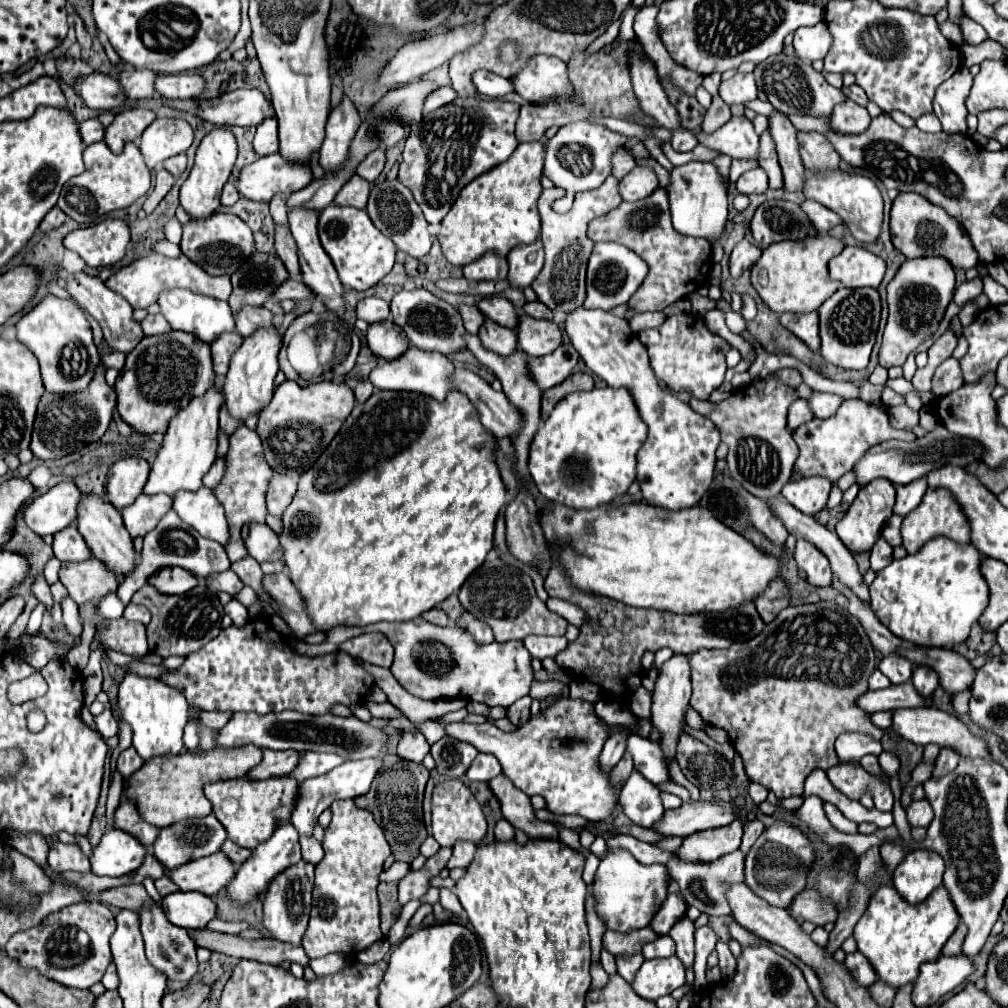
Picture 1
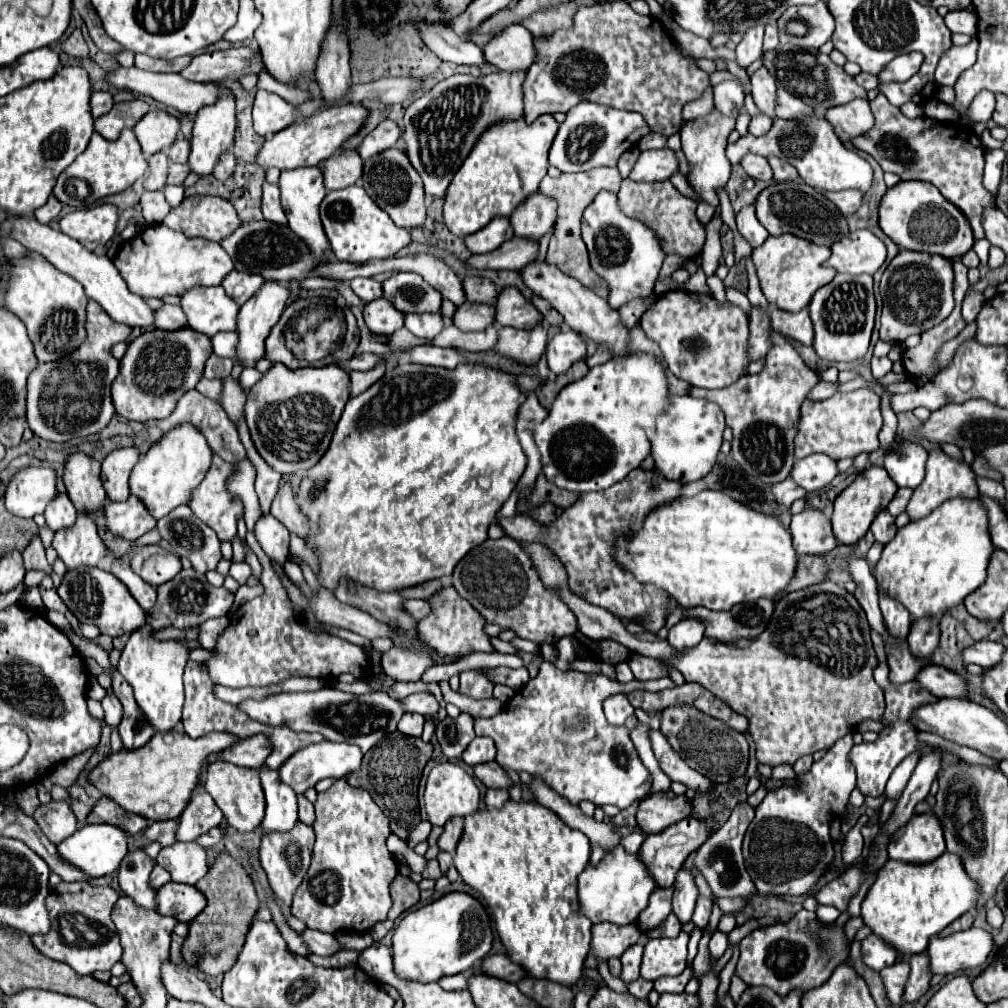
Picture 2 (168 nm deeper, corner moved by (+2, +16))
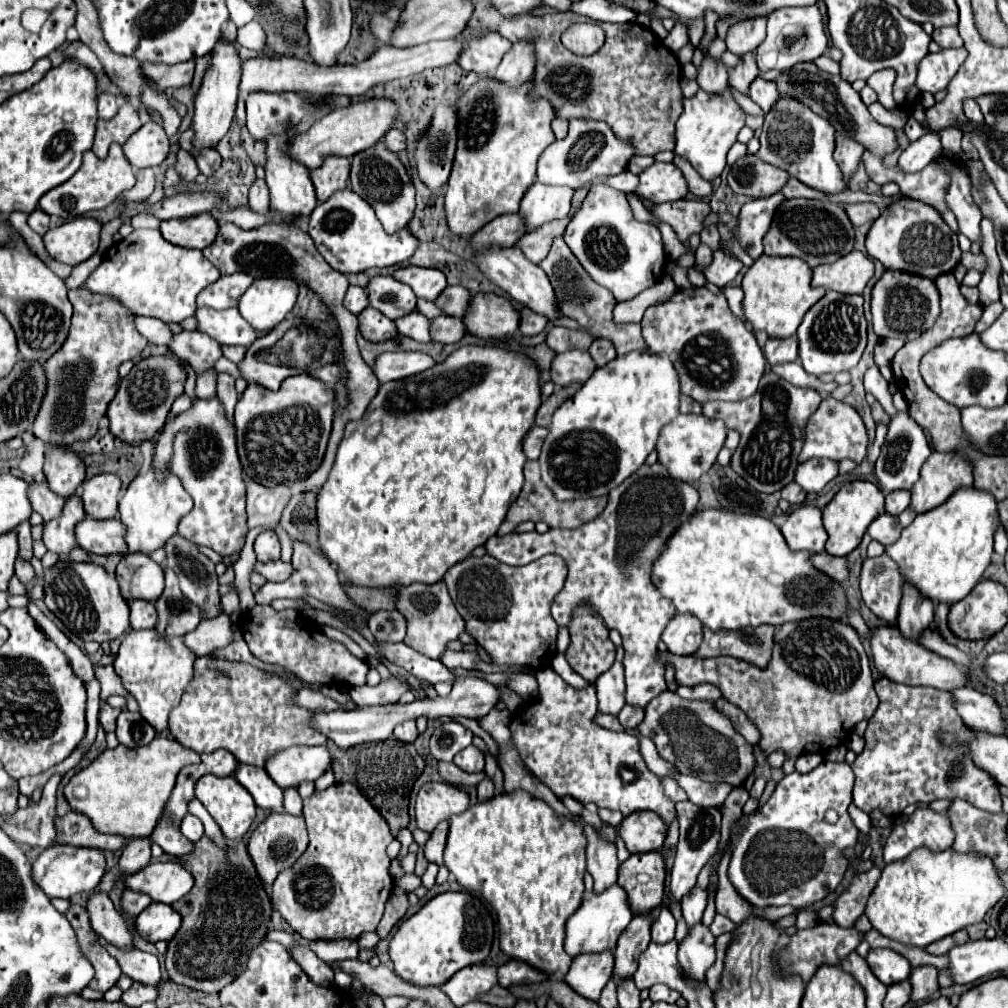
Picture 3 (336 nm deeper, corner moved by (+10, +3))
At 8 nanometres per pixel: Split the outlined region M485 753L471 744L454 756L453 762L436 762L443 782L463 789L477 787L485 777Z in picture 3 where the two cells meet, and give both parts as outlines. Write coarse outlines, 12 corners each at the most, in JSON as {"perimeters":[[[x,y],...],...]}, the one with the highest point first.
{"perimeters":[[[471,744],[453,763],[468,773],[483,771],[484,754]],[[436,762],[443,782],[463,789],[477,787],[483,771],[468,773],[453,762]]]}

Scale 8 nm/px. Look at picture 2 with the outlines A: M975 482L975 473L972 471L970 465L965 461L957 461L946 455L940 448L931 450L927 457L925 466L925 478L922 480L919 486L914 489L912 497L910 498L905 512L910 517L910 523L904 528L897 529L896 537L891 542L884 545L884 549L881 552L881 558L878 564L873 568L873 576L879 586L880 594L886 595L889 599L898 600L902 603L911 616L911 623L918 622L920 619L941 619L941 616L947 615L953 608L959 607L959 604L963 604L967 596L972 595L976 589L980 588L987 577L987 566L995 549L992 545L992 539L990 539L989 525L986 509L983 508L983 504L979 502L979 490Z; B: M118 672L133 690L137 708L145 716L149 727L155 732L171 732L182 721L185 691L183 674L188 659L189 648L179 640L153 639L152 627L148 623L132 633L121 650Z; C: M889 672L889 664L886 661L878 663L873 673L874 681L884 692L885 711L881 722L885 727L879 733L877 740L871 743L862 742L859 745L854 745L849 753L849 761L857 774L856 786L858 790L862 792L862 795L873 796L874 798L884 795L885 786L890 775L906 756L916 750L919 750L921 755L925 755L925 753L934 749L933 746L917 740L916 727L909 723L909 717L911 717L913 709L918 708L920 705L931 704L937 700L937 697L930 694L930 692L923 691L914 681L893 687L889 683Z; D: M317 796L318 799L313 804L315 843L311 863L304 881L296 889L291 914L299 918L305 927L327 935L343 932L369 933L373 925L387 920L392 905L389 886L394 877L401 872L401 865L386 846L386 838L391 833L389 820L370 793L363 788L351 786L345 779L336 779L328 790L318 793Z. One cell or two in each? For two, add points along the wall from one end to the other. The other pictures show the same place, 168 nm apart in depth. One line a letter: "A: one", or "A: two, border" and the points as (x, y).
A: two, border (977, 499), (971, 500), (955, 497), (944, 501), (924, 517), (910, 521)
B: one
C: one
D: one

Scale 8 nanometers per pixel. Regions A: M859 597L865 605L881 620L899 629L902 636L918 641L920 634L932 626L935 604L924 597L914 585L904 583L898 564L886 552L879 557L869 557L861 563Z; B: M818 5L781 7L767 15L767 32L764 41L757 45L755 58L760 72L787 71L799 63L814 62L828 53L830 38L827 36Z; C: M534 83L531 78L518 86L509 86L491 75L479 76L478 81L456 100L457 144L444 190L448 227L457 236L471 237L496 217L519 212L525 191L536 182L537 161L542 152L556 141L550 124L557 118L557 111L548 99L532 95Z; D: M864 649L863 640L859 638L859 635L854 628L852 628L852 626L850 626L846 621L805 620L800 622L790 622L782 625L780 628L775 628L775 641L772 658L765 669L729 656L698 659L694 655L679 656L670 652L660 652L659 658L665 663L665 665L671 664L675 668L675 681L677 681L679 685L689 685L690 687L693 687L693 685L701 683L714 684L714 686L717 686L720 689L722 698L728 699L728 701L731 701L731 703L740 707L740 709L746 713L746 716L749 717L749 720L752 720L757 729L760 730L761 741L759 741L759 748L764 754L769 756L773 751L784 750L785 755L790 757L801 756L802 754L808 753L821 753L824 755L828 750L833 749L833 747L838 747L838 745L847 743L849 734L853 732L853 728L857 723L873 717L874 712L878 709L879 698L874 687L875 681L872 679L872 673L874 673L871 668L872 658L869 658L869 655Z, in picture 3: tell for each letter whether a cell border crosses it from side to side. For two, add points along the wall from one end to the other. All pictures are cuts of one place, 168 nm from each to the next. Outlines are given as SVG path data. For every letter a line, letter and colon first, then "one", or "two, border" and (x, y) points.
A: two, border (904, 583), (901, 586), (902, 593), (898, 605), (896, 625)
B: one
C: one
D: one

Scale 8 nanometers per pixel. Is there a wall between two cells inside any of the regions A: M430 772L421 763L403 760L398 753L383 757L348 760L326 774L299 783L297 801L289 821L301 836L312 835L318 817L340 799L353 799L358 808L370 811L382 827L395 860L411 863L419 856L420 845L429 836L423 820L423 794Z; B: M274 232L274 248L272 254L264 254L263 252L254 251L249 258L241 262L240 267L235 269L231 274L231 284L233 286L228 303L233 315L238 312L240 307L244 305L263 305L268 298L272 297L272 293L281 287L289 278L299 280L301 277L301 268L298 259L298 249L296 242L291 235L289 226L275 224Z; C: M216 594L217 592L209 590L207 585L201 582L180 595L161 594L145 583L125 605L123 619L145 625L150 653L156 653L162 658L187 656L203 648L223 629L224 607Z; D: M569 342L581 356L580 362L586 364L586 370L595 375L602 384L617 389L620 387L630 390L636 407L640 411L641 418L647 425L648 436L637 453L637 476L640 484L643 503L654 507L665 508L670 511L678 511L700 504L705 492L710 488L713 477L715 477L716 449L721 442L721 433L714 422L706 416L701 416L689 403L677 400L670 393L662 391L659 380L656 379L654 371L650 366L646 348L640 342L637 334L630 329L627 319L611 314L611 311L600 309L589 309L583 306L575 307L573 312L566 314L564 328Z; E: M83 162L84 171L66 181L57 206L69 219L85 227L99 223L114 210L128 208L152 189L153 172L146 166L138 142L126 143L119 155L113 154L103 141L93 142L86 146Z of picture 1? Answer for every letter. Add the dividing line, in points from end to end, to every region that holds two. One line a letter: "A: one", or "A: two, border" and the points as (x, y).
A: two, border (381, 757), (381, 765), (370, 784), (369, 790), (362, 795), (352, 798)
B: two, border (274, 251), (285, 265), (289, 277)
C: two, border (131, 601), (145, 605), (149, 610), (150, 620), (145, 625)
D: one
E: one

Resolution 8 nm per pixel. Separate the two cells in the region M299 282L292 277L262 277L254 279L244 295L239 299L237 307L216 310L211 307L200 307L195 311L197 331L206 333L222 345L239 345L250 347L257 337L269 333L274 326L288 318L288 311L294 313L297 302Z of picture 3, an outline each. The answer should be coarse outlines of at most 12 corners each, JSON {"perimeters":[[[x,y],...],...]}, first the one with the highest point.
{"perimeters":[[[254,279],[240,315],[259,336],[294,313],[299,282]],[[237,307],[195,311],[197,331],[222,345],[259,337]]]}

